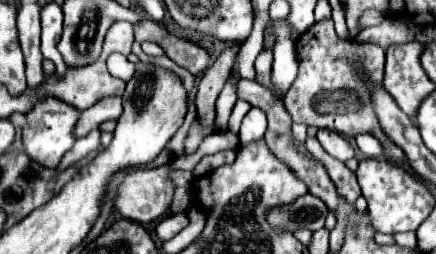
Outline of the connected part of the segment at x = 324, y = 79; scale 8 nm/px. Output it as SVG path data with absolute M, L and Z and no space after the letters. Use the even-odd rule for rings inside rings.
M331 19L319 21L311 29L301 33L295 49L299 61L299 75L283 99L283 105L287 113L291 113L293 121L303 125L315 125L319 129L335 129L349 137L355 137L359 133L371 133L379 139L385 153L393 161L405 159L401 147L397 147L383 133L371 105L371 85L383 85L385 49L379 45L337 37ZM333 91L341 91L341 95L329 95Z

